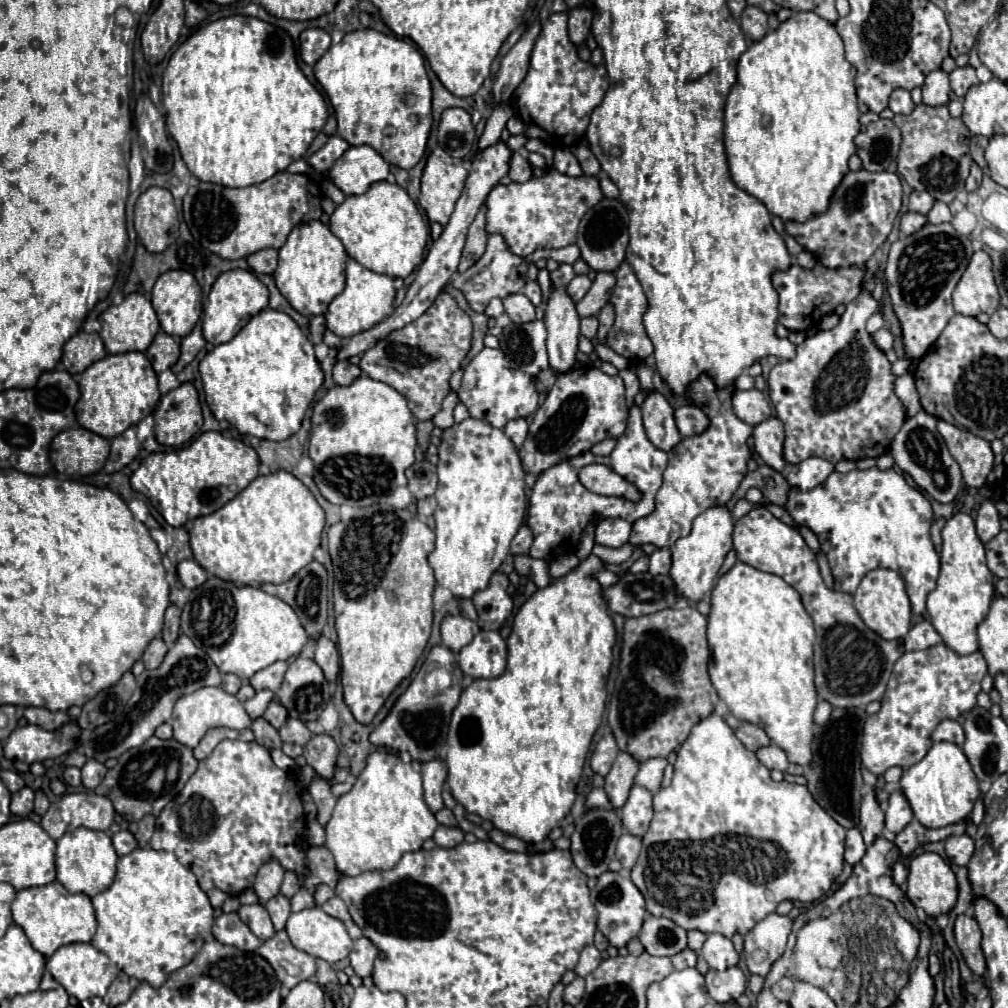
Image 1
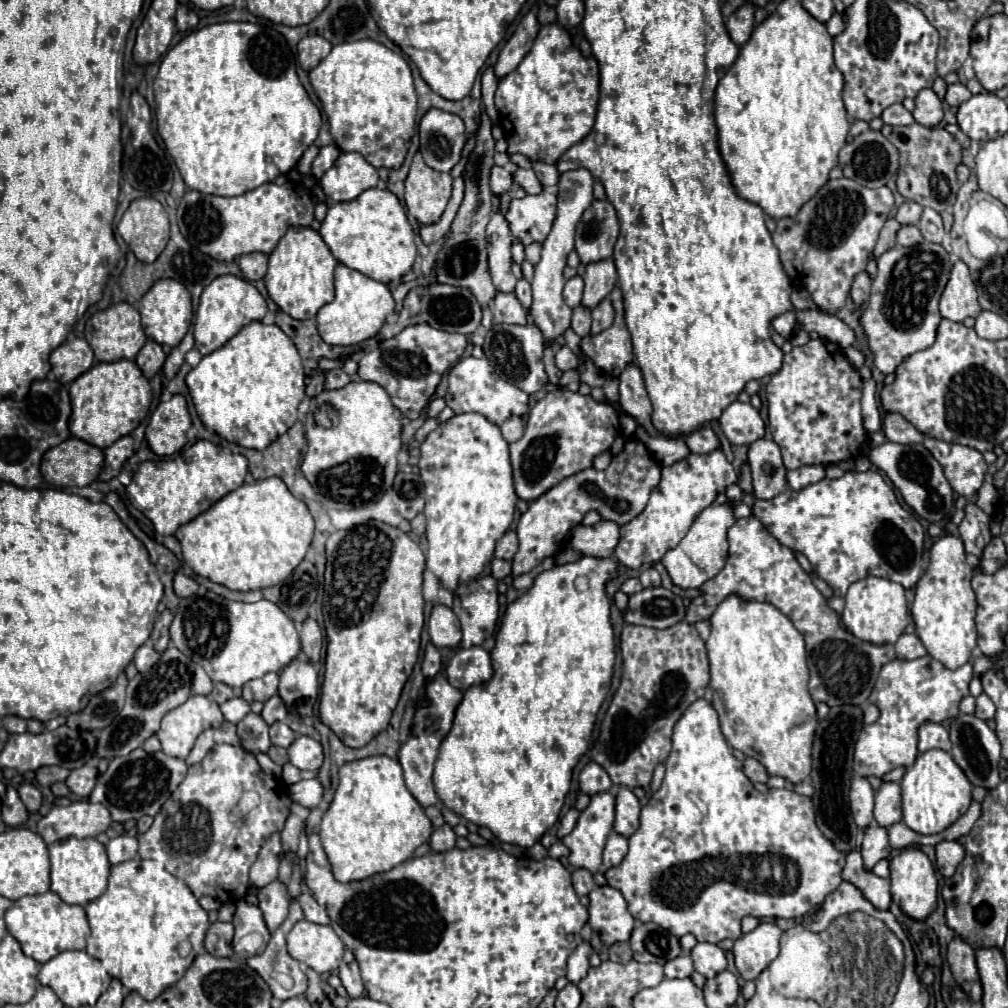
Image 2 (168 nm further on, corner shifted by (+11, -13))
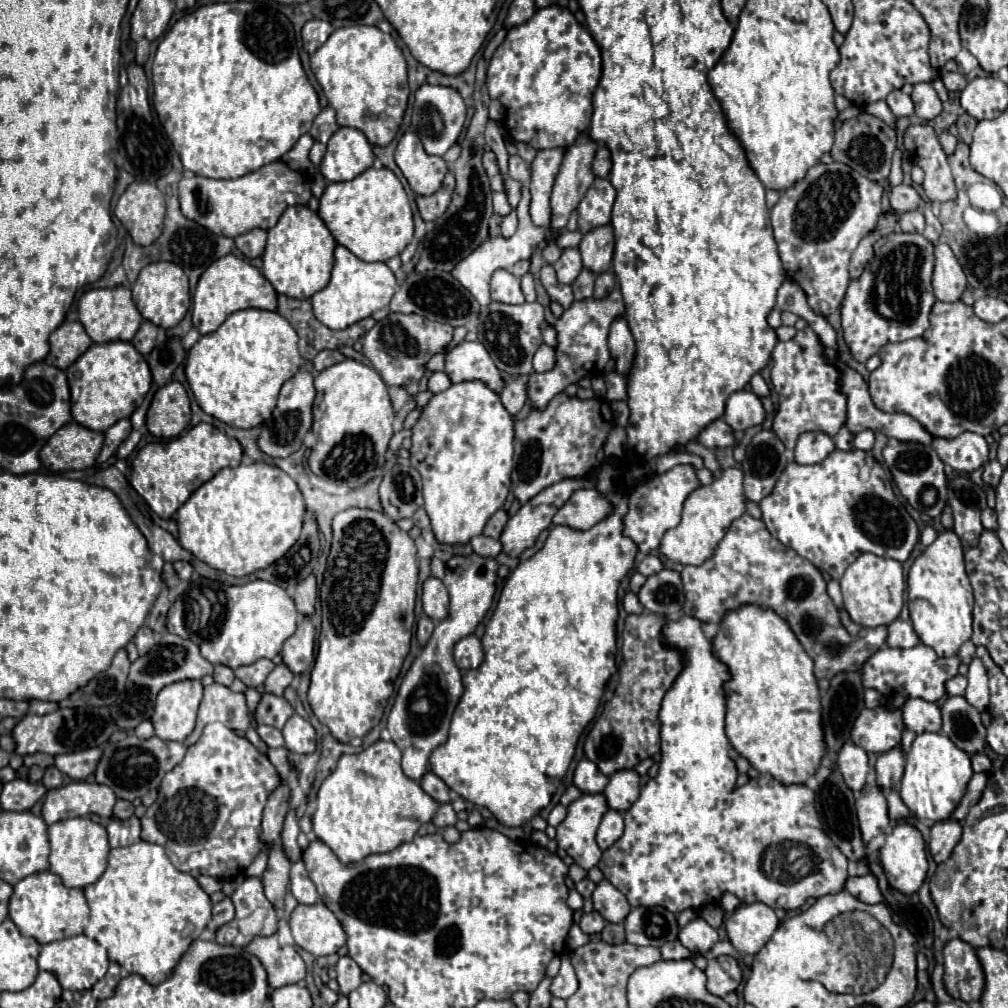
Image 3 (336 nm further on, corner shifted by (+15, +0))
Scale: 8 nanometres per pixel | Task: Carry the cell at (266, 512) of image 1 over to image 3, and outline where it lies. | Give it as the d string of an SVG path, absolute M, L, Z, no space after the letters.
M270 463L226 467L176 511L180 545L196 559L232 577L270 567L300 537L306 505L296 481Z

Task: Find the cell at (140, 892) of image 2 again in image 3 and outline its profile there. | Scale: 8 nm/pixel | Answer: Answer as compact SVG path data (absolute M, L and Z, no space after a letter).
M148 841L110 849L108 867L104 875L96 883L88 885L84 889L84 895L90 907L90 921L84 927L84 935L98 941L108 951L108 959L112 963L118 963L128 973L144 977L150 985L158 985L170 977L184 951L206 929L212 911L210 897L202 891L198 881L192 875L178 871L170 863L164 847Z

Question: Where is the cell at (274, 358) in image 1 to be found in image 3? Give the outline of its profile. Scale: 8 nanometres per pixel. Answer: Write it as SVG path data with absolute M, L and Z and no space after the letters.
M244 309L232 313L214 333L202 335L198 343L190 349L188 359L184 363L186 379L194 393L196 403L218 421L238 427L238 429L252 429L262 425L268 415L276 409L280 387L300 371L304 359L298 353L298 335L292 331L290 323L278 315L276 311L262 311L262 309Z

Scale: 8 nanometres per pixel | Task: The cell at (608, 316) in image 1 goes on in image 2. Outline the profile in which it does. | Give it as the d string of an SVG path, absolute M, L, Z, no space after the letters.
M604 298L594 310L592 310L592 334L598 334L606 328L610 328L614 320L614 308L610 298Z

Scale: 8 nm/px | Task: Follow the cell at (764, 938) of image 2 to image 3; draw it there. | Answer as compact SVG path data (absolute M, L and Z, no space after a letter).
M764 903L740 905L732 917L726 919L728 939L740 955L756 955L778 927L778 917L772 907Z

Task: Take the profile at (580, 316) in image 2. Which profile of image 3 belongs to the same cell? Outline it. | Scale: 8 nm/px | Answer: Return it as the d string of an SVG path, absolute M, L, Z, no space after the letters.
M586 269L578 275L578 279L576 279L576 281L574 281L574 285L572 285L574 301L584 301L584 299L590 299L590 297L592 297L594 279L596 279L596 275L594 275L594 273L590 273L590 271L586 271Z

